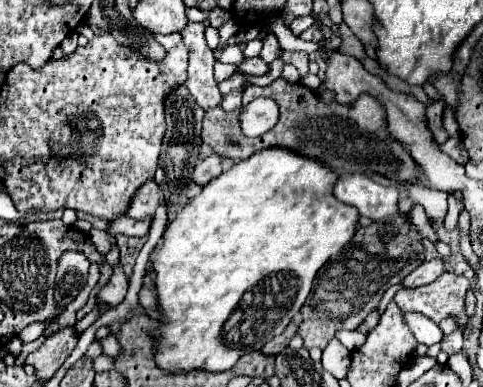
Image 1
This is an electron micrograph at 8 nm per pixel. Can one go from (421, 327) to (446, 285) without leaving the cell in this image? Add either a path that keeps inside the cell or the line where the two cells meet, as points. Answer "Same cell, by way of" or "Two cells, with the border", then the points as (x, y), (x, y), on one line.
Two cells, with the border (404, 313), (423, 314), (423, 316), (426, 316), (427, 318), (429, 318), (429, 320), (432, 320), (435, 324), (439, 325)

